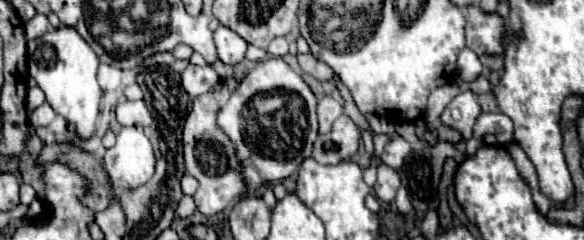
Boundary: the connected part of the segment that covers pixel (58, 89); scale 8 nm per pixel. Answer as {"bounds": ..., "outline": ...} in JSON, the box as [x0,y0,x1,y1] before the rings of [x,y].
{"bounds":[28,26,102,138],"outline":[[[60,26],[48,30],[40,42],[52,44],[56,56],[52,60],[38,60],[38,56],[28,56],[28,72],[38,82],[40,90],[46,94],[46,100],[50,106],[62,114],[70,124],[76,126],[76,132],[80,138],[90,138],[94,134],[94,124],[100,112],[100,96],[102,90],[96,82],[96,70],[98,70],[98,56],[88,46],[88,42],[72,28],[72,26]]]}

